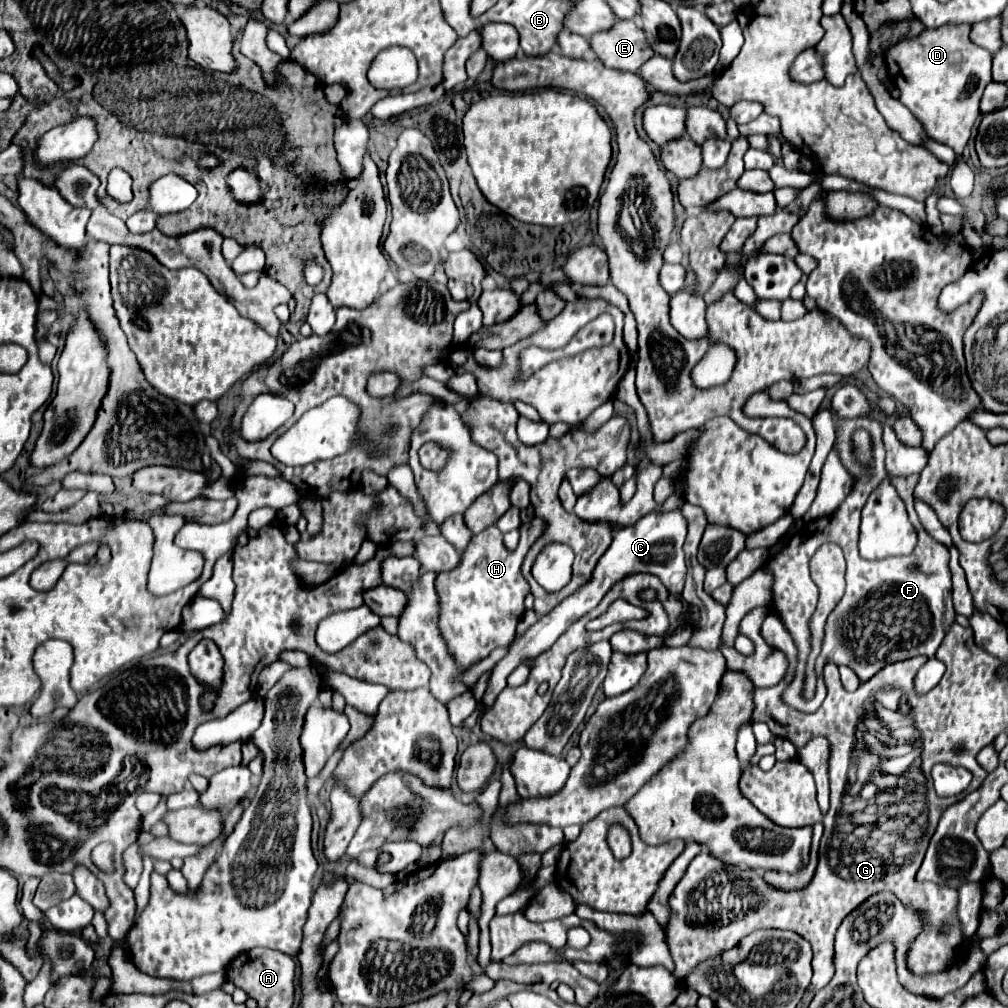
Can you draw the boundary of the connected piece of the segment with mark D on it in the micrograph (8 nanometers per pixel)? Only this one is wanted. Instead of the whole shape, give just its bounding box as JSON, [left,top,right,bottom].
[886,23,992,200]

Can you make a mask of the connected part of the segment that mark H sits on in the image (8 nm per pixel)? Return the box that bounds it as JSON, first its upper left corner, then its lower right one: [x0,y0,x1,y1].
[436,517,546,667]

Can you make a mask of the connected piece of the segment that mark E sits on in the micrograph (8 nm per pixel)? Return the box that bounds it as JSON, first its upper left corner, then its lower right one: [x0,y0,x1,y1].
[590,19,654,73]

